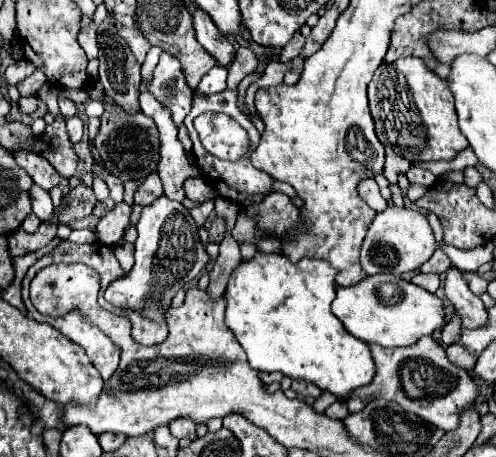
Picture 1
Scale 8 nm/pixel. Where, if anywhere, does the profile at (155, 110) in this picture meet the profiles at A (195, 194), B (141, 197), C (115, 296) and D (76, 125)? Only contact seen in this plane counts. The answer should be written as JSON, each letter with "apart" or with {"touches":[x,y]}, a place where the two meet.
{"A":{"touches":[185,180]},"B":{"touches":[161,181]},"C":{"touches":[171,199]},"D":"apart"}

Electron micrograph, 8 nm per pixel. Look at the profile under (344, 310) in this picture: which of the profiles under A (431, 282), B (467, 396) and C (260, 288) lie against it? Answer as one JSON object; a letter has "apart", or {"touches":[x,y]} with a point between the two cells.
{"A":{"touches":[422,287]},"B":{"touches":[398,346]},"C":{"touches":[341,321]}}

